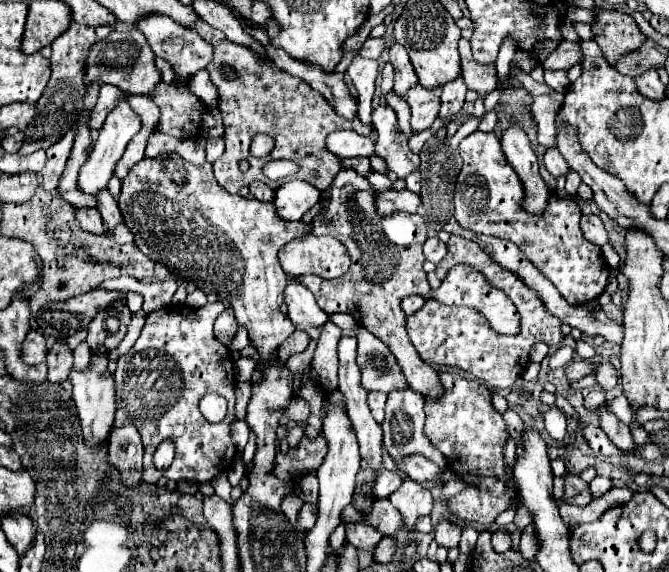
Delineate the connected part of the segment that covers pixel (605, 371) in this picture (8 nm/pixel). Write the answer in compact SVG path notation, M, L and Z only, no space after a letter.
M600 363L598 371L596 371L596 379L598 379L598 385L608 391L608 389L614 389L616 383L618 383L618 371L614 369L614 365L610 363Z

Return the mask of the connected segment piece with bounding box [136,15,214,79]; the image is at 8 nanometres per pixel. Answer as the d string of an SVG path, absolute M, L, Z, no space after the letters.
M148 15L148 19L140 19L136 27L146 35L152 51L156 57L162 57L172 69L178 79L188 79L190 75L198 73L200 69L206 69L206 65L212 61L214 47L206 43L196 29L180 27L180 23L168 19L166 15Z

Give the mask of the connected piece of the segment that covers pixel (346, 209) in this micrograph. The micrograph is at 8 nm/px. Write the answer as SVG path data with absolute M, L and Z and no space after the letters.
M342 169L334 177L332 185L322 191L322 203L324 211L311 222L314 227L312 235L336 237L342 245L346 245L352 263L340 279L320 279L310 275L298 277L298 281L314 293L316 303L328 315L348 313L356 319L358 325L366 327L380 341L384 341L400 363L400 369L404 371L404 377L414 391L426 397L438 397L442 393L438 373L418 357L414 345L408 339L404 311L400 309L400 297L412 293L424 295L424 299L432 297L440 303L440 295L436 295L436 291L430 291L426 273L422 269L426 221L420 221L422 217L412 213L392 213L382 219L376 217L372 207L374 191L370 189L366 177L358 175L354 169Z

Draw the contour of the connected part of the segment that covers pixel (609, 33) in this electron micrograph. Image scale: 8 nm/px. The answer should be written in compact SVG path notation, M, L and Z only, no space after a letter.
M596 9L594 13L596 13L596 23L592 25L592 31L596 35L594 39L612 67L618 63L620 57L636 51L636 47L644 43L646 37L630 15L606 9Z

